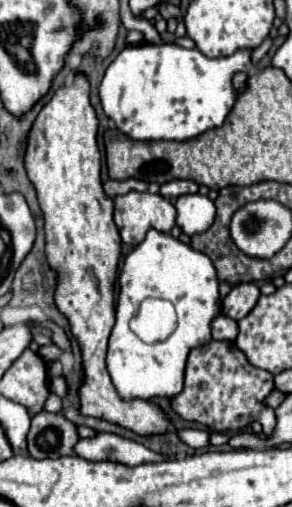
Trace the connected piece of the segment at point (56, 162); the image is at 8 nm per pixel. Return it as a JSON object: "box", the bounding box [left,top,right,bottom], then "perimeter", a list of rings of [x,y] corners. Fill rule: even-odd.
{"box":[26,75,170,435],"perimeter":[[[76,75],[72,87],[62,87],[52,95],[46,107],[36,117],[30,133],[28,133],[28,147],[26,147],[26,173],[32,179],[38,203],[44,213],[46,225],[46,257],[48,265],[56,271],[56,291],[54,303],[58,311],[68,319],[70,331],[76,337],[80,351],[82,351],[82,371],[84,381],[78,389],[80,399],[80,413],[98,417],[120,427],[126,427],[138,435],[164,435],[170,429],[170,419],[162,411],[162,407],[154,401],[146,399],[122,399],[112,385],[112,379],[106,371],[106,349],[108,337],[114,327],[114,281],[118,273],[120,261],[120,235],[112,219],[112,199],[102,191],[100,181],[100,151],[98,151],[98,119],[90,105],[90,85],[84,75]]]}

